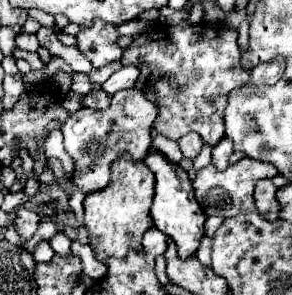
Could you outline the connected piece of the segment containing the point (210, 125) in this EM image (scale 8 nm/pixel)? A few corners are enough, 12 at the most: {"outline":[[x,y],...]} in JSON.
{"outline":[[154,25],[122,65],[148,65],[152,129],[224,137],[228,93],[252,83],[238,31]]}

